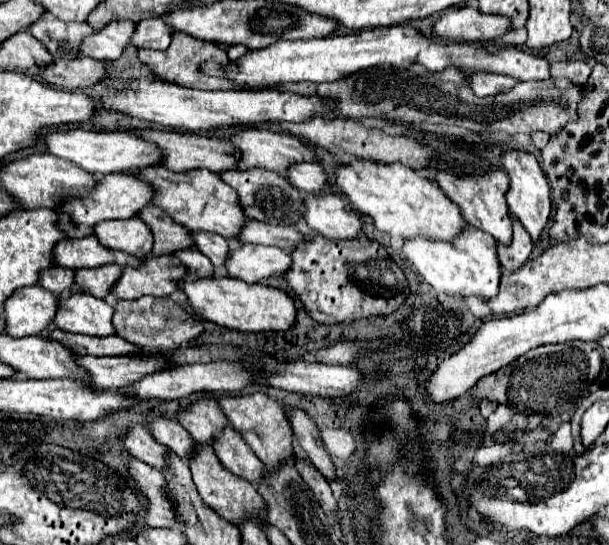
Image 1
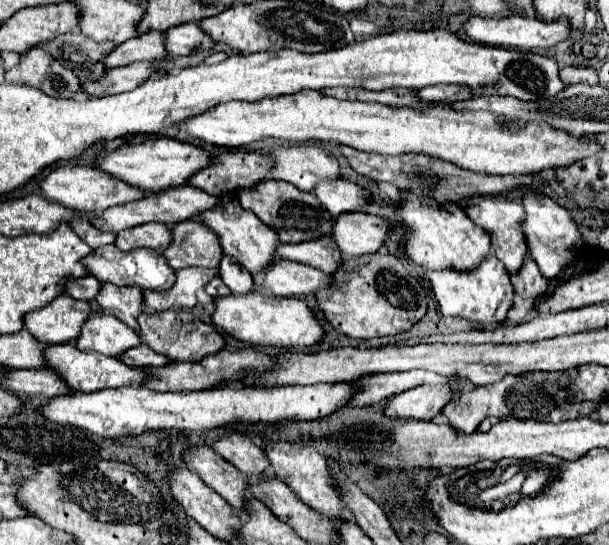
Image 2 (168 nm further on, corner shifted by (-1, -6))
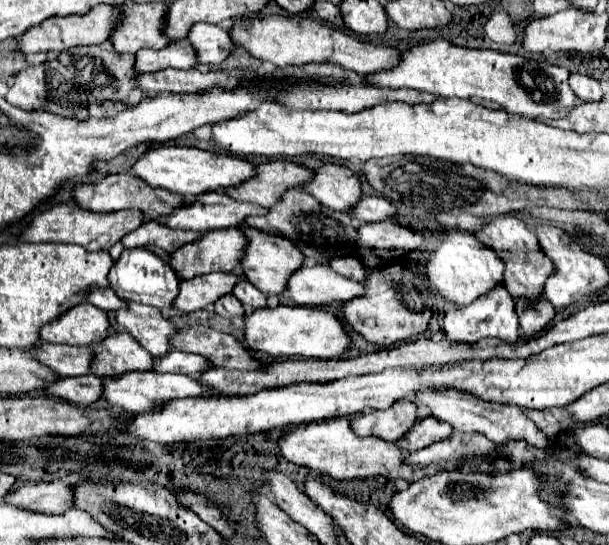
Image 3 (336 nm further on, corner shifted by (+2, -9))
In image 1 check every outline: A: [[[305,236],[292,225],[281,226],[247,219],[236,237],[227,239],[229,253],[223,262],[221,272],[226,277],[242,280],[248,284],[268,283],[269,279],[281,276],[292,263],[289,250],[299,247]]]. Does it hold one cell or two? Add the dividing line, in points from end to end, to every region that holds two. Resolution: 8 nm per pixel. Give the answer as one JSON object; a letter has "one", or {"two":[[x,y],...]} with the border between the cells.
{"A":{"two":[[230,248],[235,248],[244,242],[253,242],[279,246],[288,251]]}}

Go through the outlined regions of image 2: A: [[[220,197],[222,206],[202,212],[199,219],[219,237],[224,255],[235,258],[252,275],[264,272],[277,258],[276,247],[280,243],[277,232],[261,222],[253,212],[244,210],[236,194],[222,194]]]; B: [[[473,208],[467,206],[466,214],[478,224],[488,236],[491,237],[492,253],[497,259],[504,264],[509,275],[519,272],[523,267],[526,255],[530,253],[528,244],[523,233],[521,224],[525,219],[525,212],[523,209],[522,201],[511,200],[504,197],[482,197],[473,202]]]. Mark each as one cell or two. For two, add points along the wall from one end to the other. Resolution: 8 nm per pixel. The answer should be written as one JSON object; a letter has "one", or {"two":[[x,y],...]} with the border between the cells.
{"A":"one","B":"one"}

